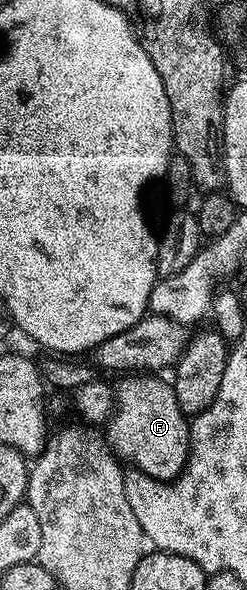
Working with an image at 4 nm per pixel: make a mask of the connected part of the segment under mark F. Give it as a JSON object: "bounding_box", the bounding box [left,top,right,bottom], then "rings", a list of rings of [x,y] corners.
{"bounding_box":[107,373,190,479],"rings":[[[141,373],[122,379],[115,394],[113,418],[107,424],[107,442],[113,454],[152,479],[176,479],[189,460],[190,420],[181,412],[172,382]]]}

